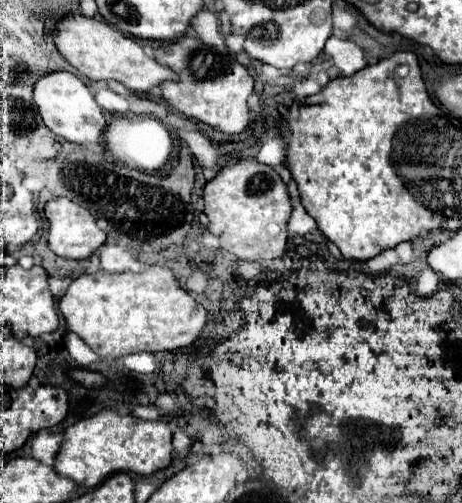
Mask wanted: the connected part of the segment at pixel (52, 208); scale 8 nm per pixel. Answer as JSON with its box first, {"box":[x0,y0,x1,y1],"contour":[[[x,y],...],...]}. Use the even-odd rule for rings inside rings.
{"box":[45,197,105,259],"contour":[[[57,197],[57,199],[51,199],[45,203],[45,217],[49,221],[49,249],[59,255],[59,257],[67,257],[67,259],[87,259],[93,255],[93,251],[97,247],[101,247],[105,243],[105,231],[101,231],[93,219],[93,215],[73,203],[71,199],[65,199],[65,197]]]}

